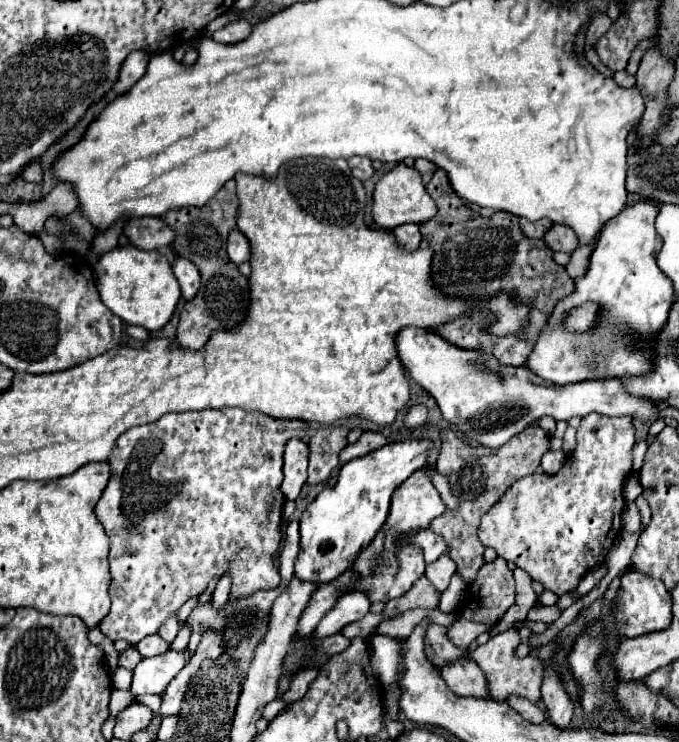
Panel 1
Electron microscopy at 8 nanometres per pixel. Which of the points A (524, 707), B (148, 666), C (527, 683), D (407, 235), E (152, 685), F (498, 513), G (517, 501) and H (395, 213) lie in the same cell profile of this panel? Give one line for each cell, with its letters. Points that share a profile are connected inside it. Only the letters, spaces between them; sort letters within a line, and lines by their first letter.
A
B E
C
D
F G
H

